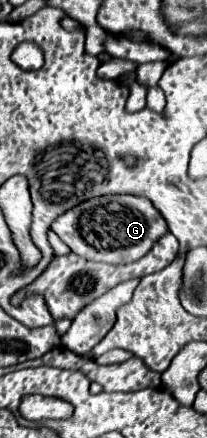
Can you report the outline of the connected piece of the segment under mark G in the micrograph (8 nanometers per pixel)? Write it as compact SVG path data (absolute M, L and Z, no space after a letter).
M136 196L90 198L58 216L52 224L52 230L70 246L74 254L118 266L136 262L146 256L158 238L168 232L162 216L158 216L158 212L154 212L146 200Z

